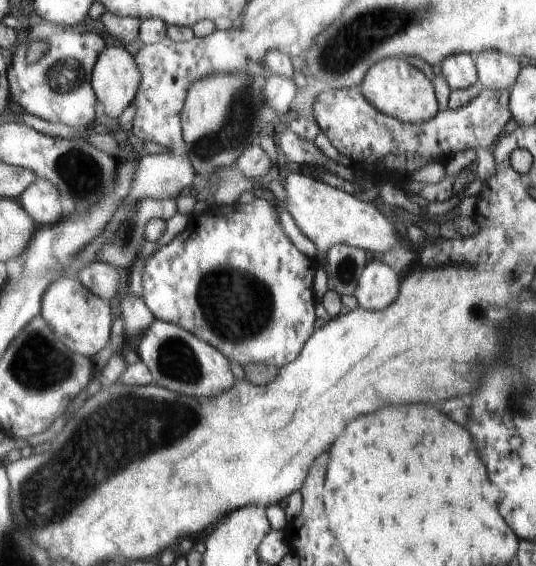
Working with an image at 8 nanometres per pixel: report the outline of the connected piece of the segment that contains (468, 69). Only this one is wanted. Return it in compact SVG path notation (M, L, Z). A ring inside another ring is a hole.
M468 54L443 59L442 73L451 90L466 89L478 82L474 59Z

